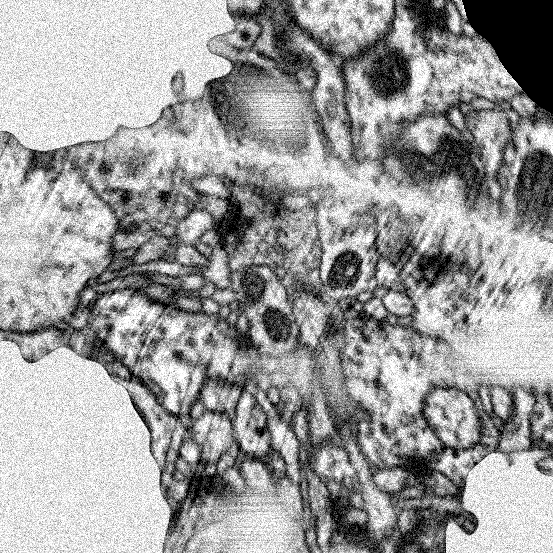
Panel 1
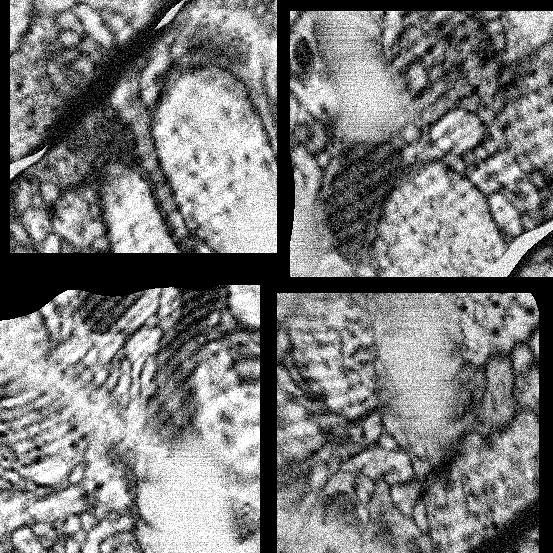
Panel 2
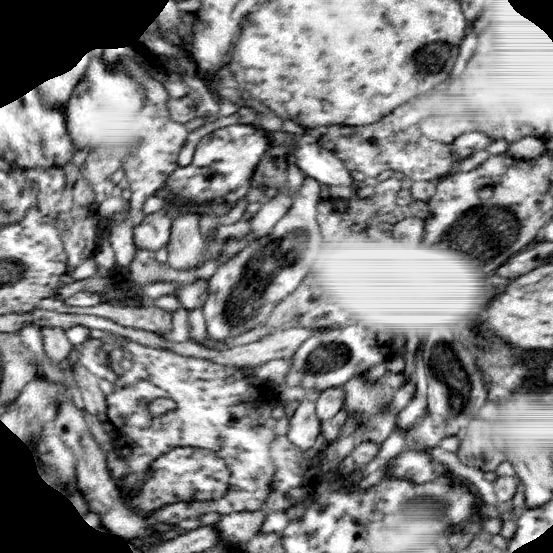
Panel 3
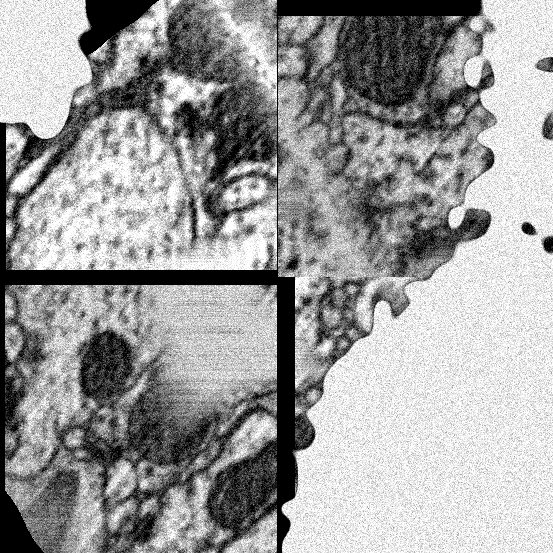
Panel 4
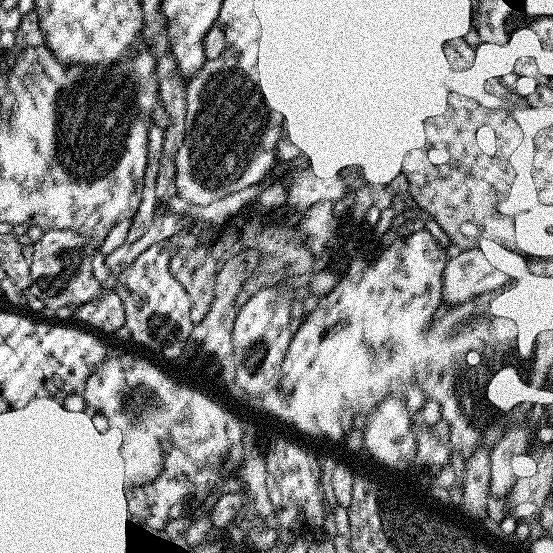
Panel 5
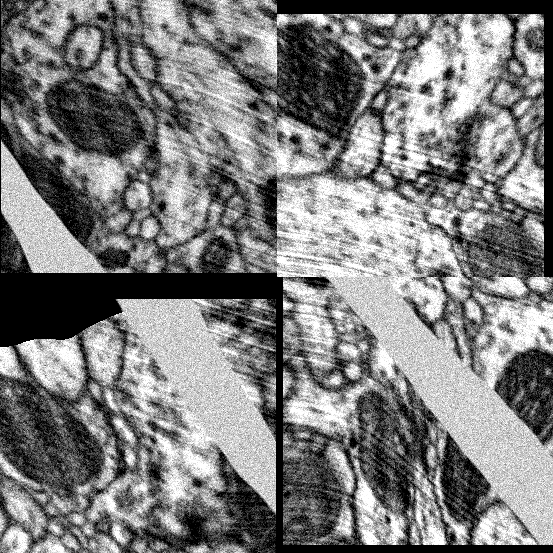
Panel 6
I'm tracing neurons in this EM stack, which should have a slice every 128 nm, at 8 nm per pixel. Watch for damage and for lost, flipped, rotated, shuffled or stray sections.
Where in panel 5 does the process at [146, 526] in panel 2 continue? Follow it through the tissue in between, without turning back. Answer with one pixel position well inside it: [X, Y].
[388, 432]

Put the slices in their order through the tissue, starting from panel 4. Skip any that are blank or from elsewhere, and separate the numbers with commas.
4, 6, 5, 1, 3, 2

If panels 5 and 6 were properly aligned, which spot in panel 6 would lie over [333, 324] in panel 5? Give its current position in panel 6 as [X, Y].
[464, 73]

